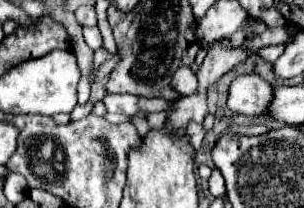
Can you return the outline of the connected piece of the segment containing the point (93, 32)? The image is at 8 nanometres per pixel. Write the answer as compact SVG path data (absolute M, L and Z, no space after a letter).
M84 28L84 40L92 50L102 48L102 36L100 36L98 28Z

